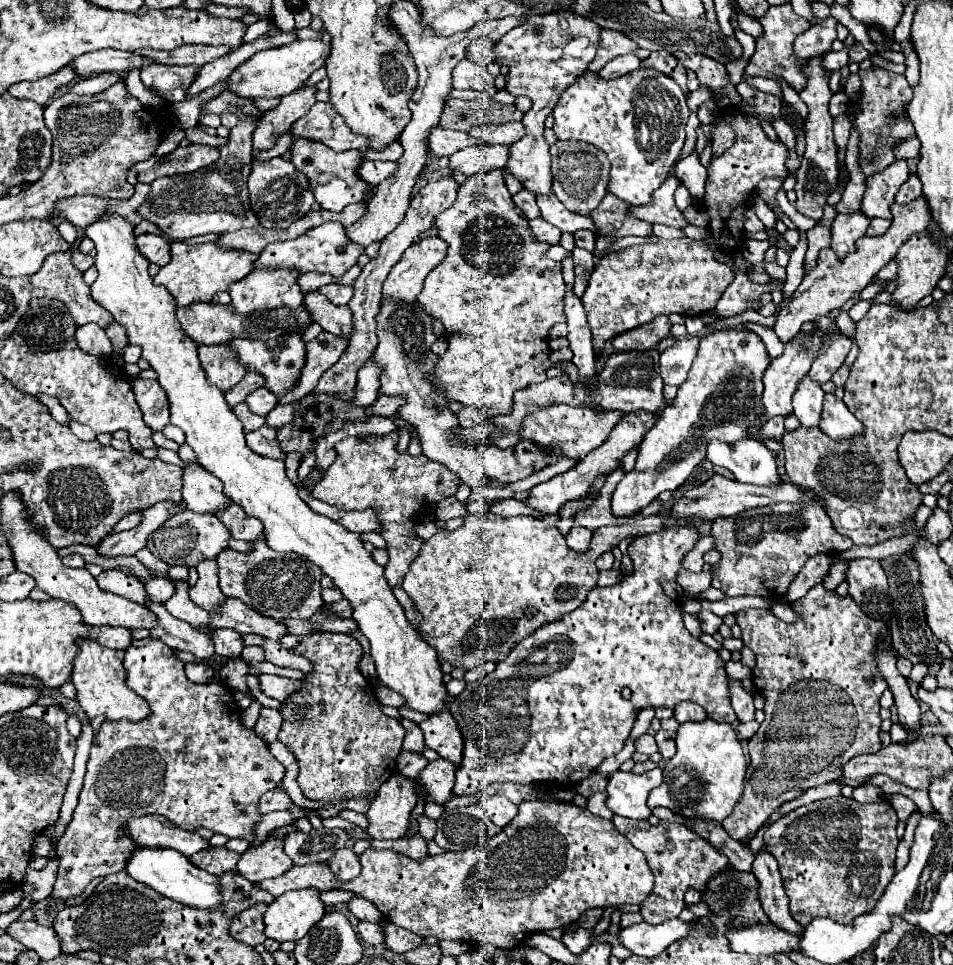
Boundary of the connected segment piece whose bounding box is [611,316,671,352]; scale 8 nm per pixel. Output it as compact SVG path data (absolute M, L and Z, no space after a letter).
M657 316L655 320L639 326L639 328L633 328L631 332L623 332L615 338L611 338L611 344L615 350L651 350L655 348L665 336L669 336L669 318L667 316Z

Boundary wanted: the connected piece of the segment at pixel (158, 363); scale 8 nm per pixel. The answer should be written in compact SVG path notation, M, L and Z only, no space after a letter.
M107 216L87 226L85 236L89 236L97 248L95 266L99 276L91 286L91 296L125 326L129 342L143 350L143 358L157 372L157 380L169 398L171 424L185 432L197 462L223 482L231 500L243 506L249 516L263 522L269 548L277 552L297 552L333 578L335 586L353 606L353 620L371 642L371 658L375 660L379 680L399 692L405 698L405 706L427 716L443 712L449 692L443 682L437 652L423 642L417 630L407 622L401 604L383 576L383 566L373 562L359 534L349 532L327 516L315 514L297 496L297 488L285 474L283 460L265 458L247 448L239 418L227 406L223 392L207 384L197 358L197 344L183 334L175 318L175 298L163 286L153 284L147 272L149 262L139 254L133 242L133 224L119 216Z

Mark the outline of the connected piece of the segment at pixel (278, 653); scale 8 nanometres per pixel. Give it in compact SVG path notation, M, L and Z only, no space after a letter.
M263 638L263 640L265 642L261 644L261 648L265 652L265 660L269 660L269 662L280 667L299 669L305 674L313 671L313 667L308 660L287 652L287 648L283 648L277 640L271 640L271 638Z

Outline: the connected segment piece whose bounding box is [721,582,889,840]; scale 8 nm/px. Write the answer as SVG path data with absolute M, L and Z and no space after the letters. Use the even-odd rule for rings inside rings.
M819 582L817 586L813 586L801 600L797 602L791 602L789 604L791 610L797 614L797 622L793 624L787 624L787 622L781 622L779 618L775 618L770 611L763 609L747 609L741 610L737 614L737 624L741 626L743 630L743 642L745 646L749 646L753 650L753 654L757 656L757 664L753 668L753 684L757 688L757 692L765 698L765 720L763 724L759 726L757 734L749 740L749 758L751 758L751 764L747 768L747 776L745 776L745 792L743 796L739 798L735 810L731 816L727 816L721 824L723 828L727 830L727 834L735 840L741 840L753 832L757 832L765 822L767 818L785 802L789 800L795 800L799 798L807 788L813 788L813 786L821 786L821 784L827 784L831 780L837 780L843 776L843 766L853 758L853 756L859 756L859 754L873 754L873 752L879 752L881 748L881 742L879 742L879 726L881 726L881 718L879 718L879 698L883 694L883 690L887 688L887 682L883 680L883 676L879 674L877 666L875 666L875 660L873 660L873 646L875 642L879 640L879 636L887 636L889 638L889 628L885 622L879 622L879 620L871 620L857 604L855 600L851 600L851 596L845 596L841 598L837 592L831 592L823 586L823 582ZM867 676L873 676L873 682L865 682Z

